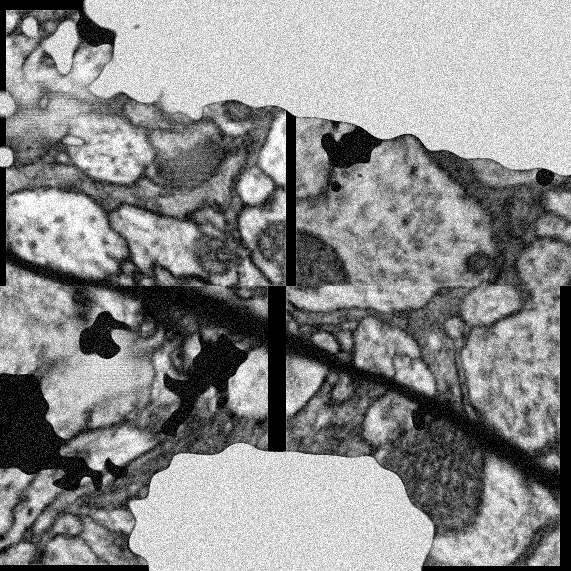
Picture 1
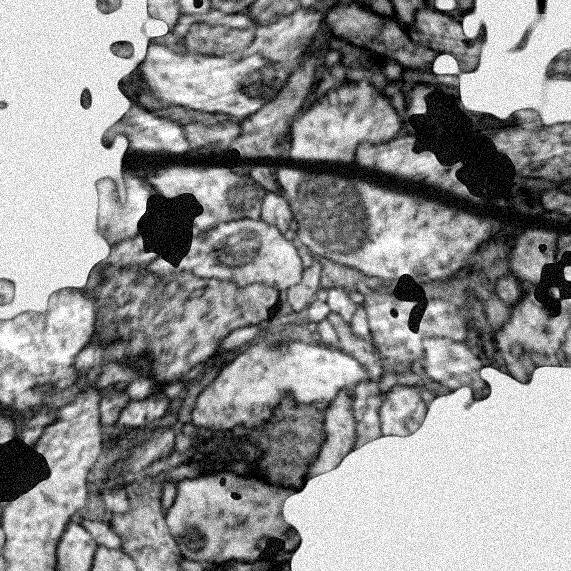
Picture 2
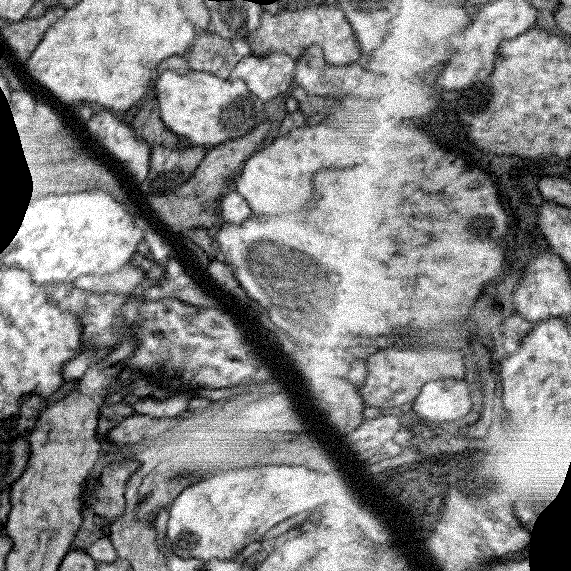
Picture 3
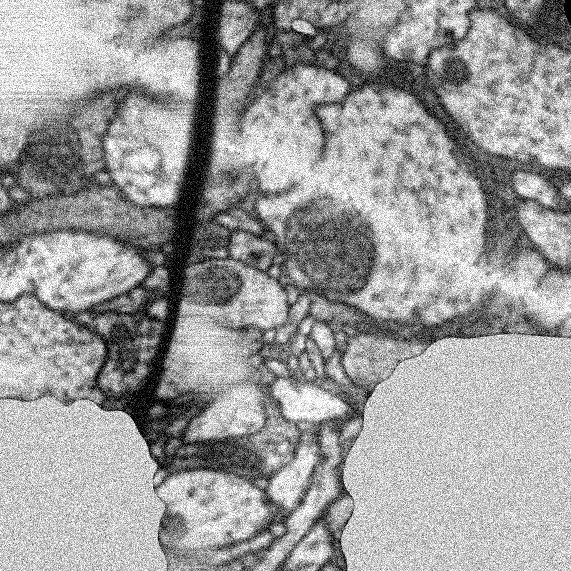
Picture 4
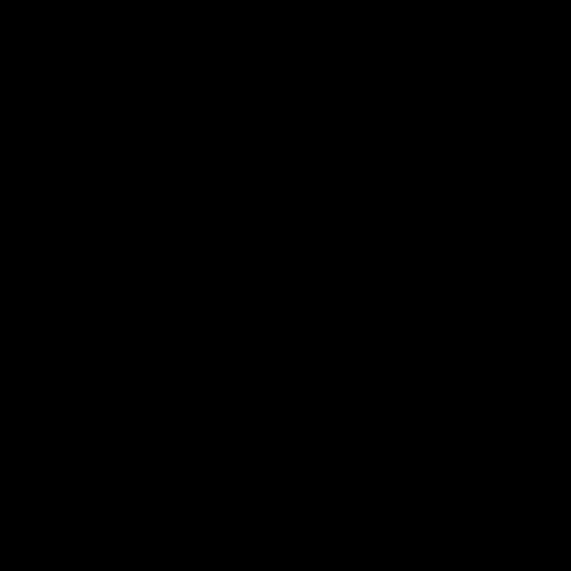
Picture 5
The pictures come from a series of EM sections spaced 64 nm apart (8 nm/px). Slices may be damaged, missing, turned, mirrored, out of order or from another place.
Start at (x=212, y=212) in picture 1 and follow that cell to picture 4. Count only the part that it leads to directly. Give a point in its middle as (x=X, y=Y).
(x=237, y=219)

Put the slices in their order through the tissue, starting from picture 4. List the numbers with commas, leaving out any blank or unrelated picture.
4, 2, 3, 1

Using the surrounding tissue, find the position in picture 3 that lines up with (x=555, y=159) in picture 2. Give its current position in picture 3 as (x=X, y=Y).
(x=551, y=140)

